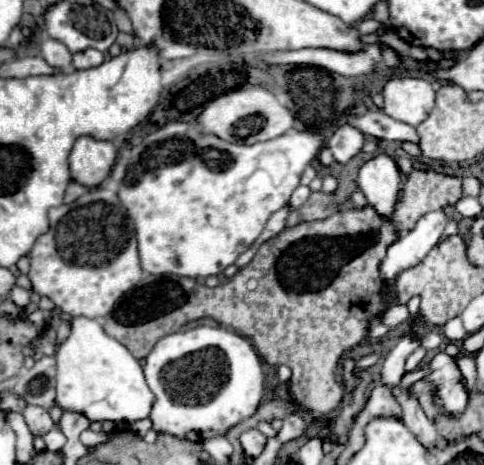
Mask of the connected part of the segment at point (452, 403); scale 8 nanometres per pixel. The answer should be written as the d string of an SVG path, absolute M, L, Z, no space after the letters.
M437 353L429 367L433 369L429 381L437 385L437 403L449 413L461 413L467 407L467 389L459 383L461 373L455 359L447 353Z

